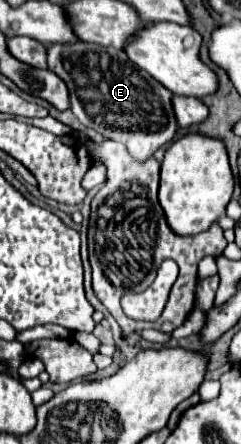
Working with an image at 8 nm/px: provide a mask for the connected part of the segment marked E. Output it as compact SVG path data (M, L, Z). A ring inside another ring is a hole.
M77 41L77 43L53 43L47 47L47 65L53 73L57 73L71 93L71 111L73 115L87 127L93 127L97 133L121 141L127 145L129 153L139 161L151 157L161 145L169 143L177 131L177 121L171 105L171 93L159 83L149 77L143 69L137 69L127 57L125 51L117 51L113 47L103 47L97 43Z

